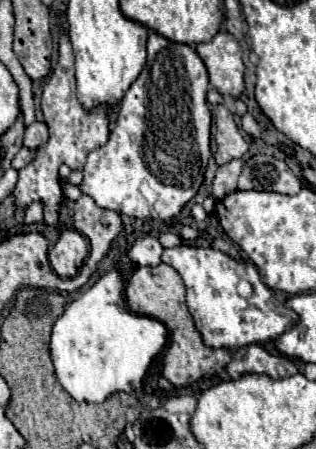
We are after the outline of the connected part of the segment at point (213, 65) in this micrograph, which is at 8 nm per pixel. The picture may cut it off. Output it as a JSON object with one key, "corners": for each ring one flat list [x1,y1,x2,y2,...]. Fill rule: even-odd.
{"corners":[[220,31,210,41,200,43,196,51,208,69,212,87,222,95,240,97,244,91,244,63,238,41,230,33]]}

